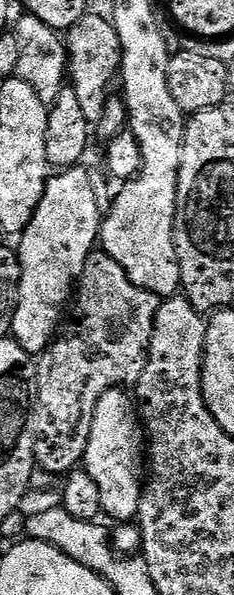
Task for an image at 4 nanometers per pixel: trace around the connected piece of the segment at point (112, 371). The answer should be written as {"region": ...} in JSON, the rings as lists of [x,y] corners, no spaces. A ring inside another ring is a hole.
{"region":[[[96,249],[91,252],[91,256],[85,261],[85,269],[81,269],[77,290],[73,295],[75,320],[71,323],[71,332],[68,335],[60,334],[57,345],[48,347],[37,359],[39,437],[35,444],[35,461],[38,470],[63,477],[82,464],[89,445],[89,433],[93,429],[93,417],[97,413],[101,397],[105,397],[105,393],[110,391],[138,383],[141,373],[145,373],[147,352],[151,349],[153,325],[160,302],[160,296],[133,285],[125,269],[121,269],[121,265],[117,265],[117,261],[113,261],[113,257],[109,257],[106,251]]]}

